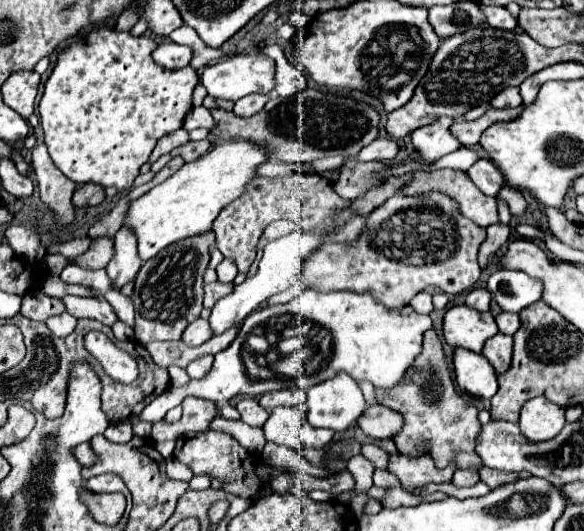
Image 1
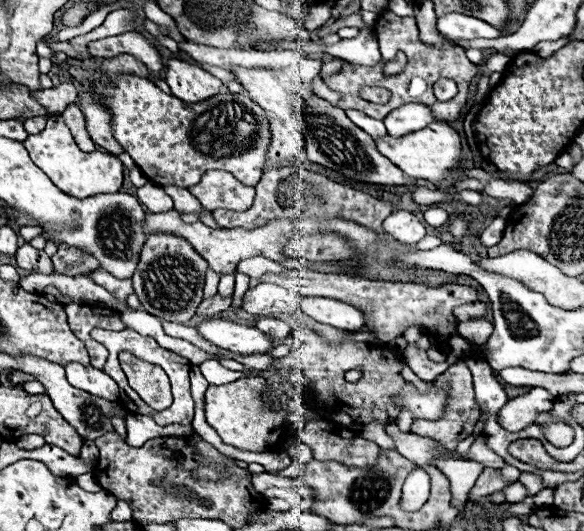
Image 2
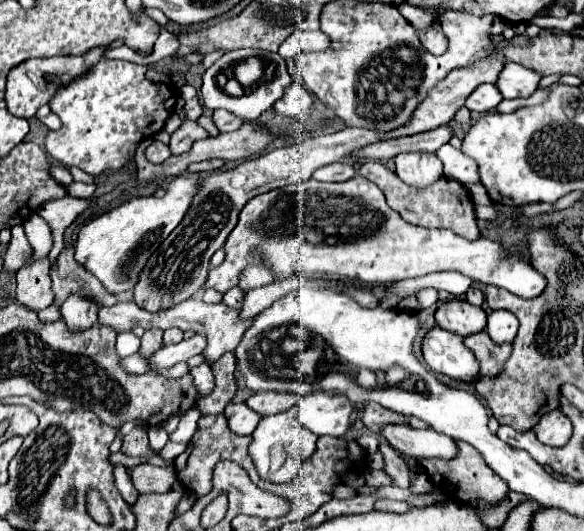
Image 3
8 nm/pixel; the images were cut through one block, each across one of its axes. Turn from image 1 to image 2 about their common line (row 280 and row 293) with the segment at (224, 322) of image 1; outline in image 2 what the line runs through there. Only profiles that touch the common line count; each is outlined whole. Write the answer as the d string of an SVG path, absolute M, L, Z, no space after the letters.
M258 284L248 288L242 300L242 310L254 316L272 316L272 314L290 314L298 310L300 296L280 288L276 284Z

